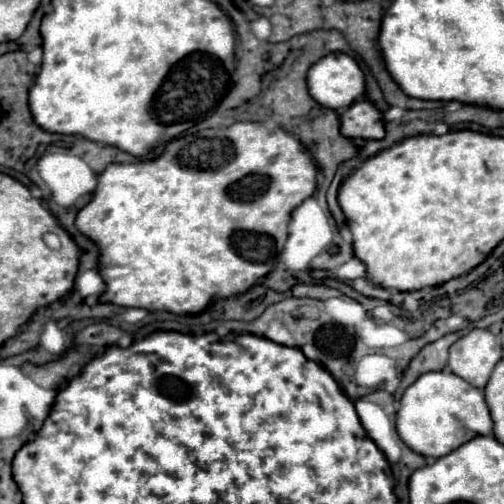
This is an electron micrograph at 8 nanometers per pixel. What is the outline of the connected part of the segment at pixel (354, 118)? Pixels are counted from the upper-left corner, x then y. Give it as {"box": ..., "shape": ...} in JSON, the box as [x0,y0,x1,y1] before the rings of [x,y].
{"box":[341,99,383,139],"shape":[[[367,99],[355,101],[345,113],[341,113],[341,133],[349,139],[383,139],[383,113]]]}

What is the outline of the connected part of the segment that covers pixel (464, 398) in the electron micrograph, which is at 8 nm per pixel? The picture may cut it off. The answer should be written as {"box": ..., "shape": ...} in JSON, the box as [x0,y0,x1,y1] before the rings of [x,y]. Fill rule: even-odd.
{"box":[397,371,491,459],"shape":[[[431,371],[421,375],[405,391],[397,411],[397,433],[415,453],[439,459],[473,437],[491,435],[491,413],[483,401],[481,389],[469,385],[451,371]]]}

